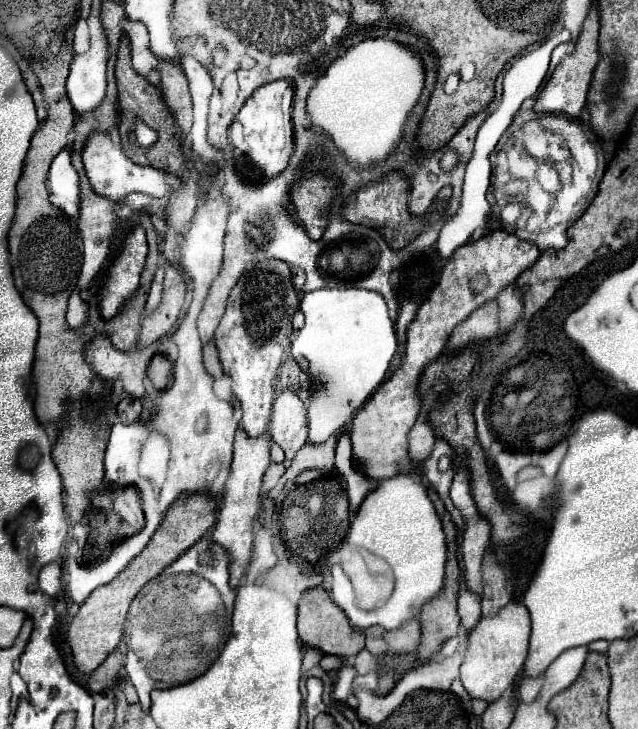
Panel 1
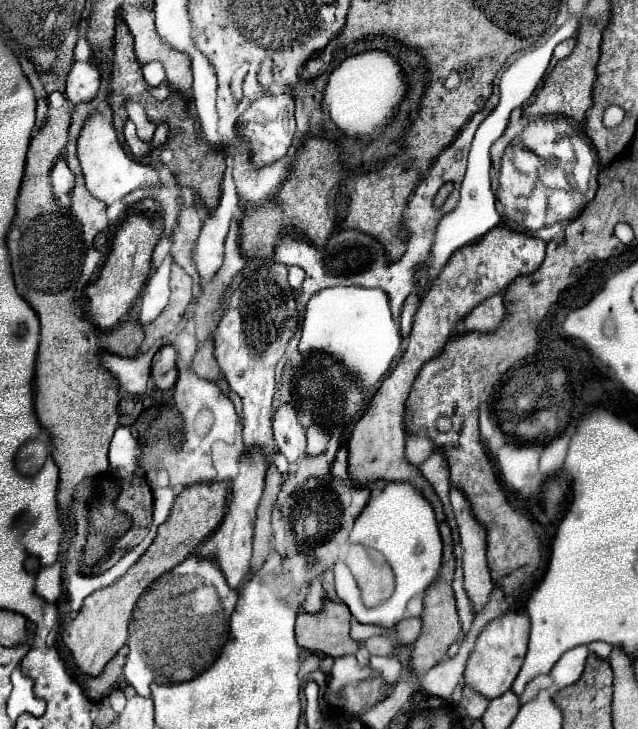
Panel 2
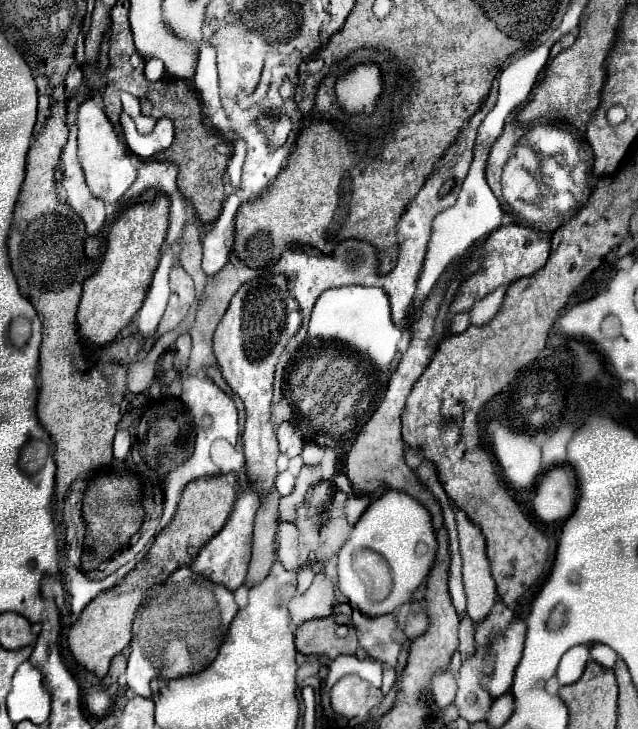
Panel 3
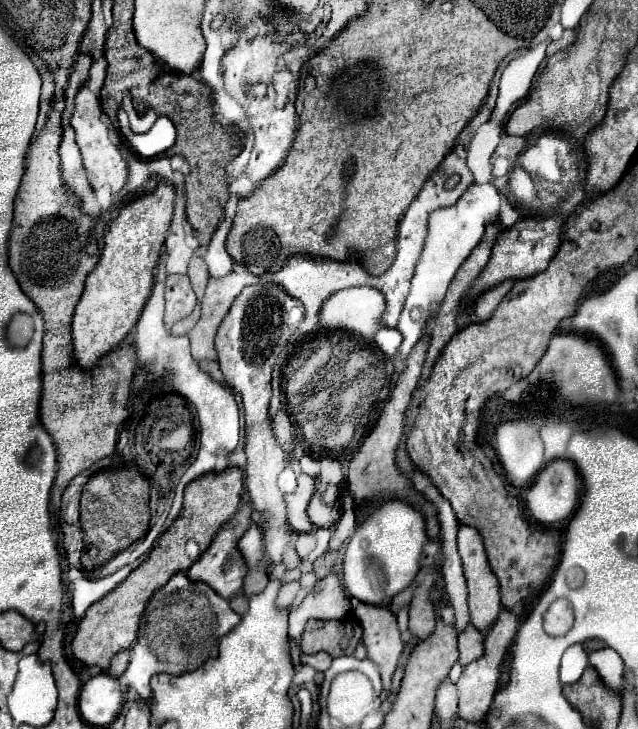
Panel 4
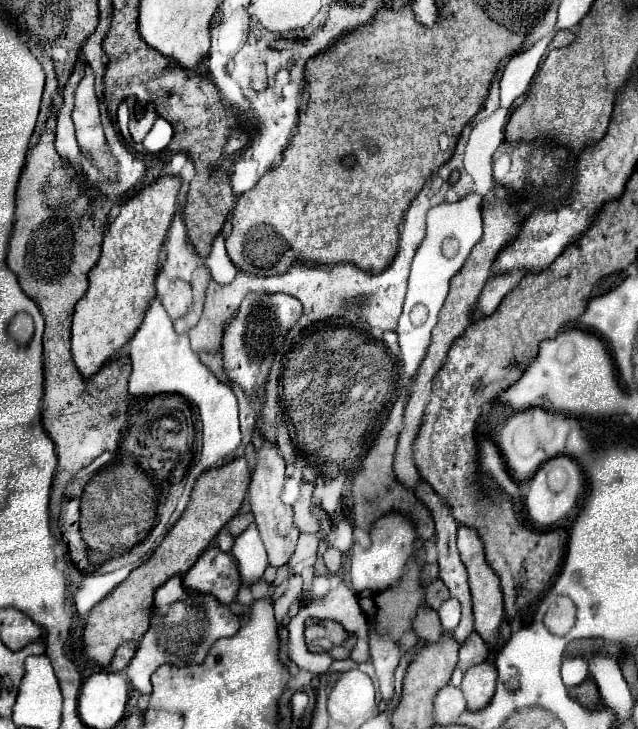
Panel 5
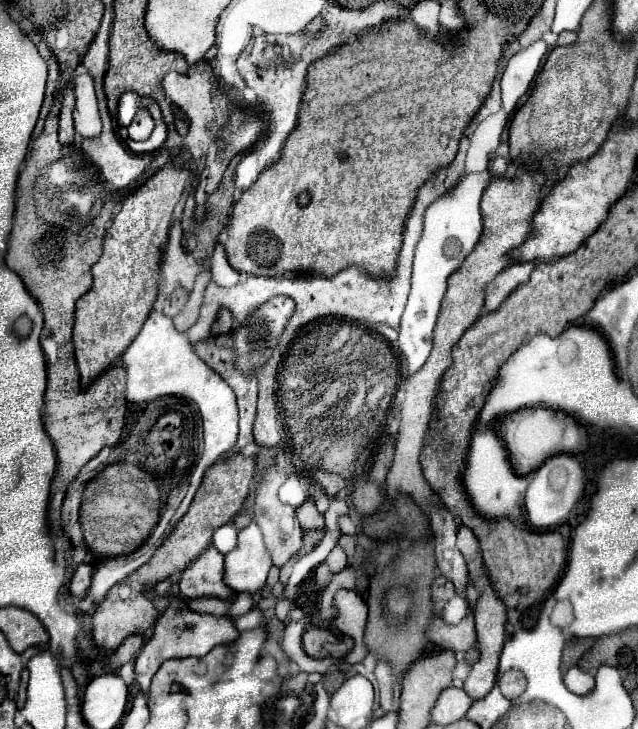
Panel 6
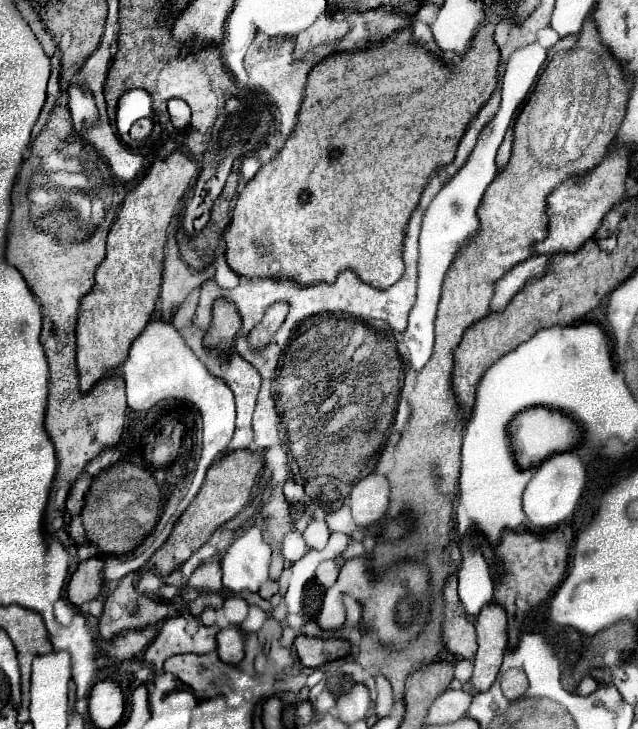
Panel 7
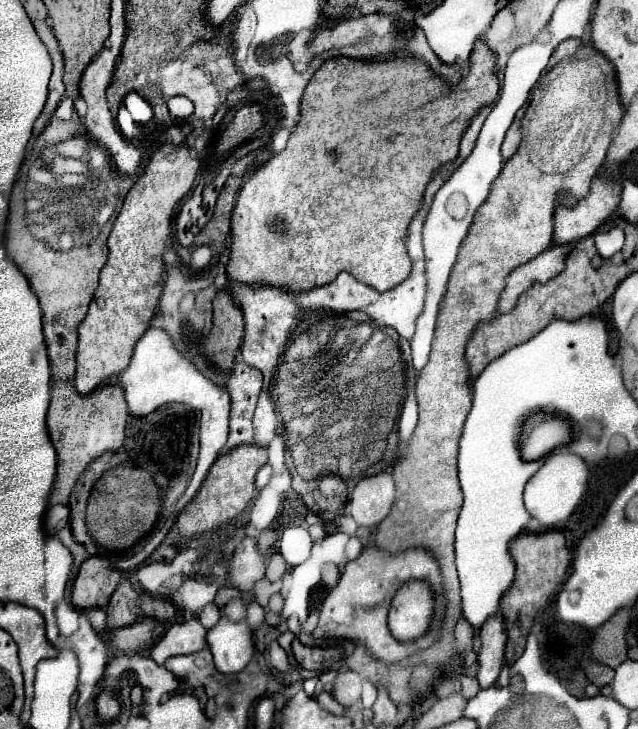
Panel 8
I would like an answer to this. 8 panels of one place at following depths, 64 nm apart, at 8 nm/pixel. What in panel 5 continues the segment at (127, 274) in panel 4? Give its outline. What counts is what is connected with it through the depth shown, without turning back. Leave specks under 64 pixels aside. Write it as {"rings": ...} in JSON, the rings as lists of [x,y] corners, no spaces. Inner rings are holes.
{"rings":[[[160,176],[122,204],[120,214],[104,236],[100,260],[88,274],[90,286],[76,304],[72,324],[72,356],[84,378],[94,376],[122,350],[142,324],[142,318],[156,296],[154,280],[158,274],[158,254],[176,212],[180,184],[182,178],[178,176]]]}

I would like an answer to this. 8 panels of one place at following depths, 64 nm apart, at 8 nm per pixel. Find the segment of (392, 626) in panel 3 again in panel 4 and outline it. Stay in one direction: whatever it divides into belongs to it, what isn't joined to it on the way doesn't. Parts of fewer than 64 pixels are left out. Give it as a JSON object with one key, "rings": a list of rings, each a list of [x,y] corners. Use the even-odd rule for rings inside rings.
{"rings":[[[352,600],[352,604],[354,604],[354,616],[364,630],[362,642],[368,648],[368,658],[378,666],[382,686],[390,694],[392,674],[404,650],[396,618],[384,606],[372,606],[360,600]]]}

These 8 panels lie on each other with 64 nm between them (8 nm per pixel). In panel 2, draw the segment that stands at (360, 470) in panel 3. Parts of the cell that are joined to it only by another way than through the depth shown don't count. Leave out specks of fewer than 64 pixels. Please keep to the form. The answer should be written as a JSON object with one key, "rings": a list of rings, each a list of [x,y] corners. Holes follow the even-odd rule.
{"rings":[[[496,226],[484,238],[460,248],[448,260],[448,264],[444,266],[440,276],[432,282],[428,294],[420,302],[420,308],[414,316],[412,332],[408,336],[410,342],[406,352],[402,354],[400,364],[382,382],[380,390],[370,402],[368,412],[354,426],[352,438],[348,442],[348,474],[354,484],[366,486],[366,482],[376,482],[376,480],[408,482],[414,488],[418,488],[418,492],[422,492],[422,496],[434,506],[438,524],[446,520],[442,512],[442,502],[436,498],[432,486],[428,486],[420,470],[404,458],[406,398],[420,368],[430,358],[434,358],[442,350],[442,346],[450,340],[456,322],[492,294],[506,290],[514,282],[514,278],[536,272],[540,262],[544,262],[544,254],[546,254],[546,242],[540,242],[540,238],[520,234],[508,226]]]}

